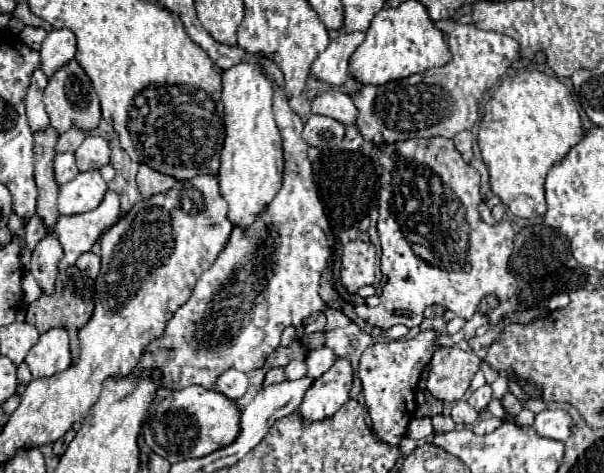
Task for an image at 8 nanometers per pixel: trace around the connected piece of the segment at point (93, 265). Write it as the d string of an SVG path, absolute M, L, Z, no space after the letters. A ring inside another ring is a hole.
M84 253L84 255L78 257L76 267L78 267L82 273L86 273L88 277L96 279L96 277L98 277L98 271L100 271L100 257L94 255L94 253Z

